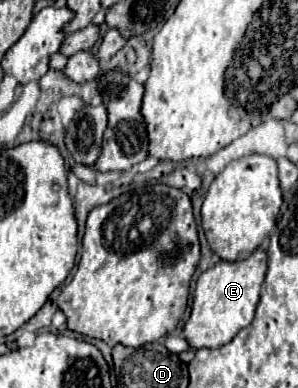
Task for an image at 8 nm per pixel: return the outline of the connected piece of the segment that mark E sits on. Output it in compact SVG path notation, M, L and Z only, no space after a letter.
M257 248L249 258L239 262L227 262L221 260L213 268L205 270L195 286L195 300L191 316L185 324L185 338L187 342L199 350L199 348L219 348L233 340L233 336L247 328L255 318L255 308L261 298L261 286L265 282L267 274L267 252L263 248Z

